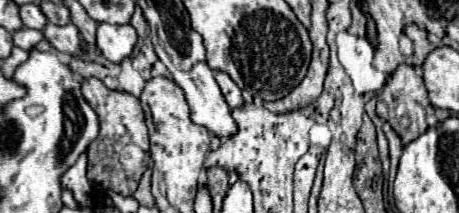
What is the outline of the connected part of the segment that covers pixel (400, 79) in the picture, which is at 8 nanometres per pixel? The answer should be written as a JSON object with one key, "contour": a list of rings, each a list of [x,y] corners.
{"contour":[[[399,65],[377,97],[376,113],[391,123],[391,127],[395,129],[395,133],[401,137],[403,143],[411,143],[427,131],[429,107],[431,107],[431,103],[429,103],[427,89],[425,89],[425,83],[423,83],[423,77],[419,75],[419,71],[415,71],[415,67],[409,67],[409,65]]]}

